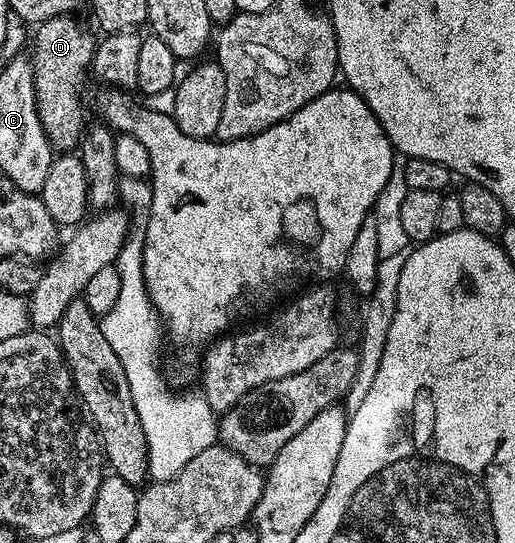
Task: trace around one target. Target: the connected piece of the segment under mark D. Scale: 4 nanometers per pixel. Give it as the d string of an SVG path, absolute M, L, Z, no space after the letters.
M66 16L45 20L36 25L35 43L31 46L29 61L33 72L33 84L35 85L35 104L37 106L37 116L41 122L41 128L49 140L52 151L71 152L76 149L75 145L83 138L83 102L79 99L79 81L83 78L83 73L88 73L89 67L95 59L96 39L91 39L91 34L87 30L82 30L74 17Z

